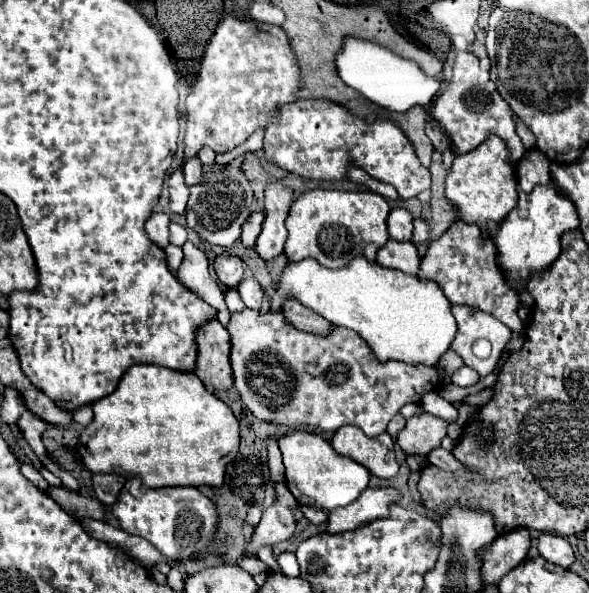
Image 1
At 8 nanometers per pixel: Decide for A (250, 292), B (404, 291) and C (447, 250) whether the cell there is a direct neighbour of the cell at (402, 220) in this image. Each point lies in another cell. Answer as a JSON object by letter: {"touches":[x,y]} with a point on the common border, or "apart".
{"A":"apart","B":"apart","C":"apart"}

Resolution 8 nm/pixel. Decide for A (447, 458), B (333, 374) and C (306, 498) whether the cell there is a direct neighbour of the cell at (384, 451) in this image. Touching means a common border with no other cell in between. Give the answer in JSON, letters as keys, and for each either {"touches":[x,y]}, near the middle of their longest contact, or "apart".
{"A":"apart","B":{"touches":[360,429]},"C":{"touches":[350,457]}}

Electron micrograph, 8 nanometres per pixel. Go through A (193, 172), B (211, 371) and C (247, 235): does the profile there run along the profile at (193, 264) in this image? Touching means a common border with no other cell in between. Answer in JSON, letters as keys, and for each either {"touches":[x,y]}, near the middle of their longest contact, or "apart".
{"A":"apart","B":{"touches":[220,322]},"C":"apart"}

